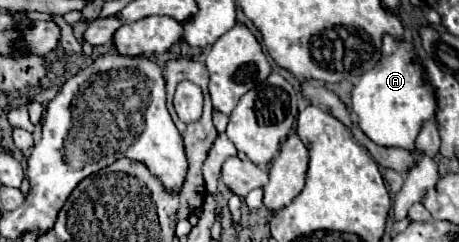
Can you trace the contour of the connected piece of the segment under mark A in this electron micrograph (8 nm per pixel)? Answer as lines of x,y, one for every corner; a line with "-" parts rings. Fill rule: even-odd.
386,35
382,53
384,55
378,65
364,73
352,89
352,113
356,115
358,127
376,145
416,151
414,141
422,123
426,119
434,119
434,91
424,83
422,67
416,63
410,43
396,41

